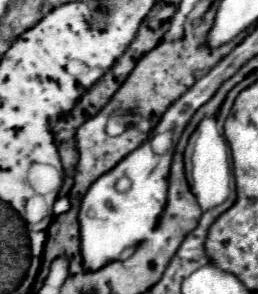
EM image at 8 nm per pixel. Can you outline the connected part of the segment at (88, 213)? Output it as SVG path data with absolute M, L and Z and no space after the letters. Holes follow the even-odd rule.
M150 141L142 143L130 155L126 155L112 171L104 173L92 183L80 205L80 253L84 259L84 271L98 271L112 261L122 261L154 231L168 199L168 171L172 151L166 155L154 155ZM120 177L128 177L132 187L126 193L118 193L114 183Z

